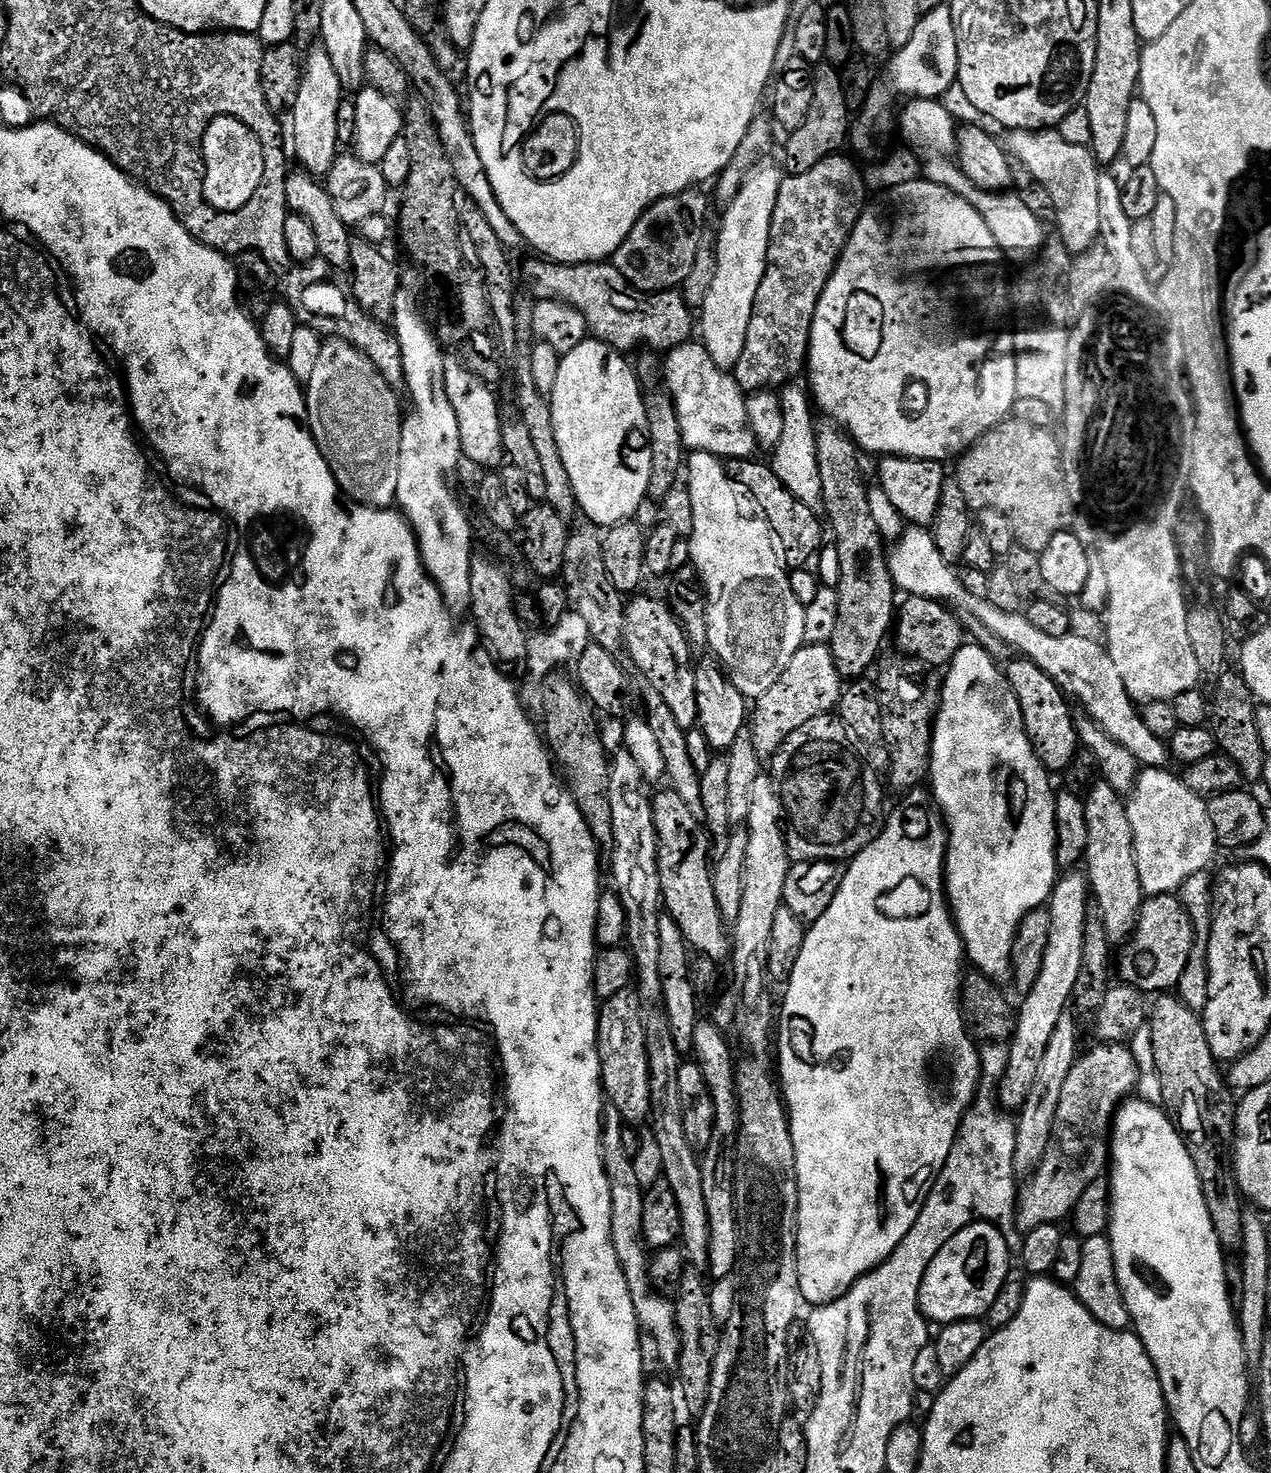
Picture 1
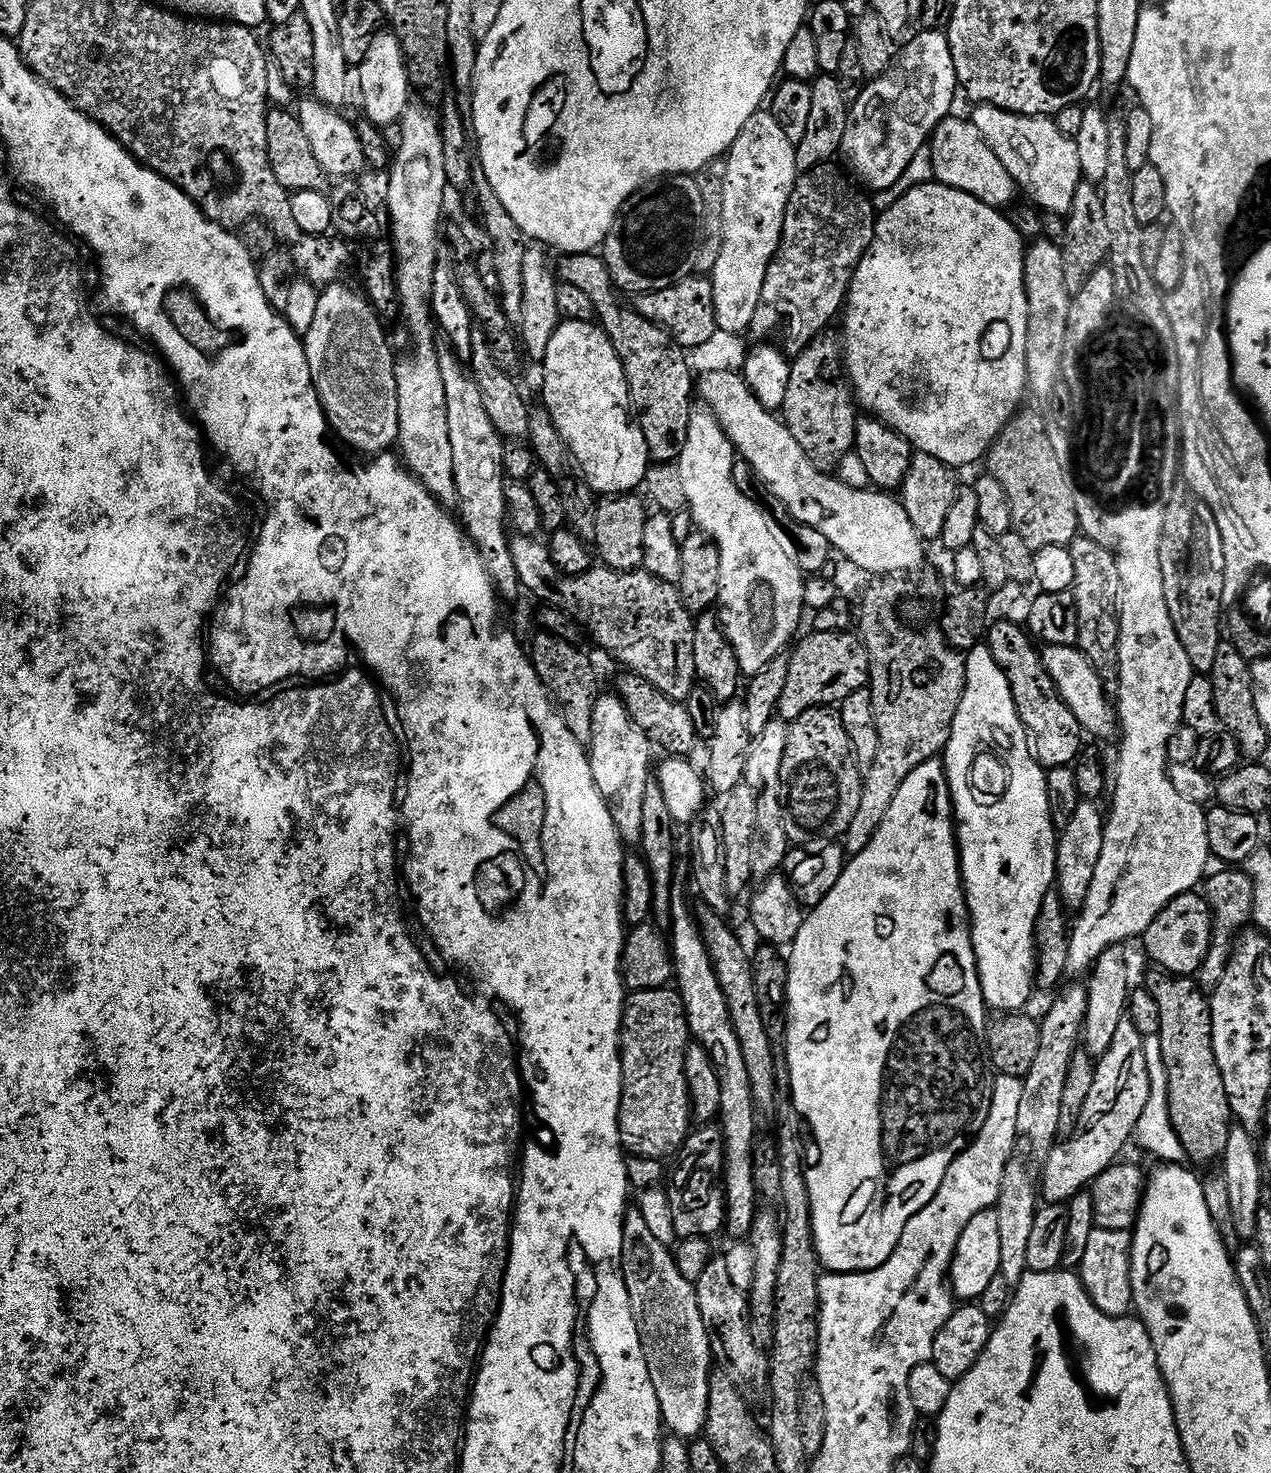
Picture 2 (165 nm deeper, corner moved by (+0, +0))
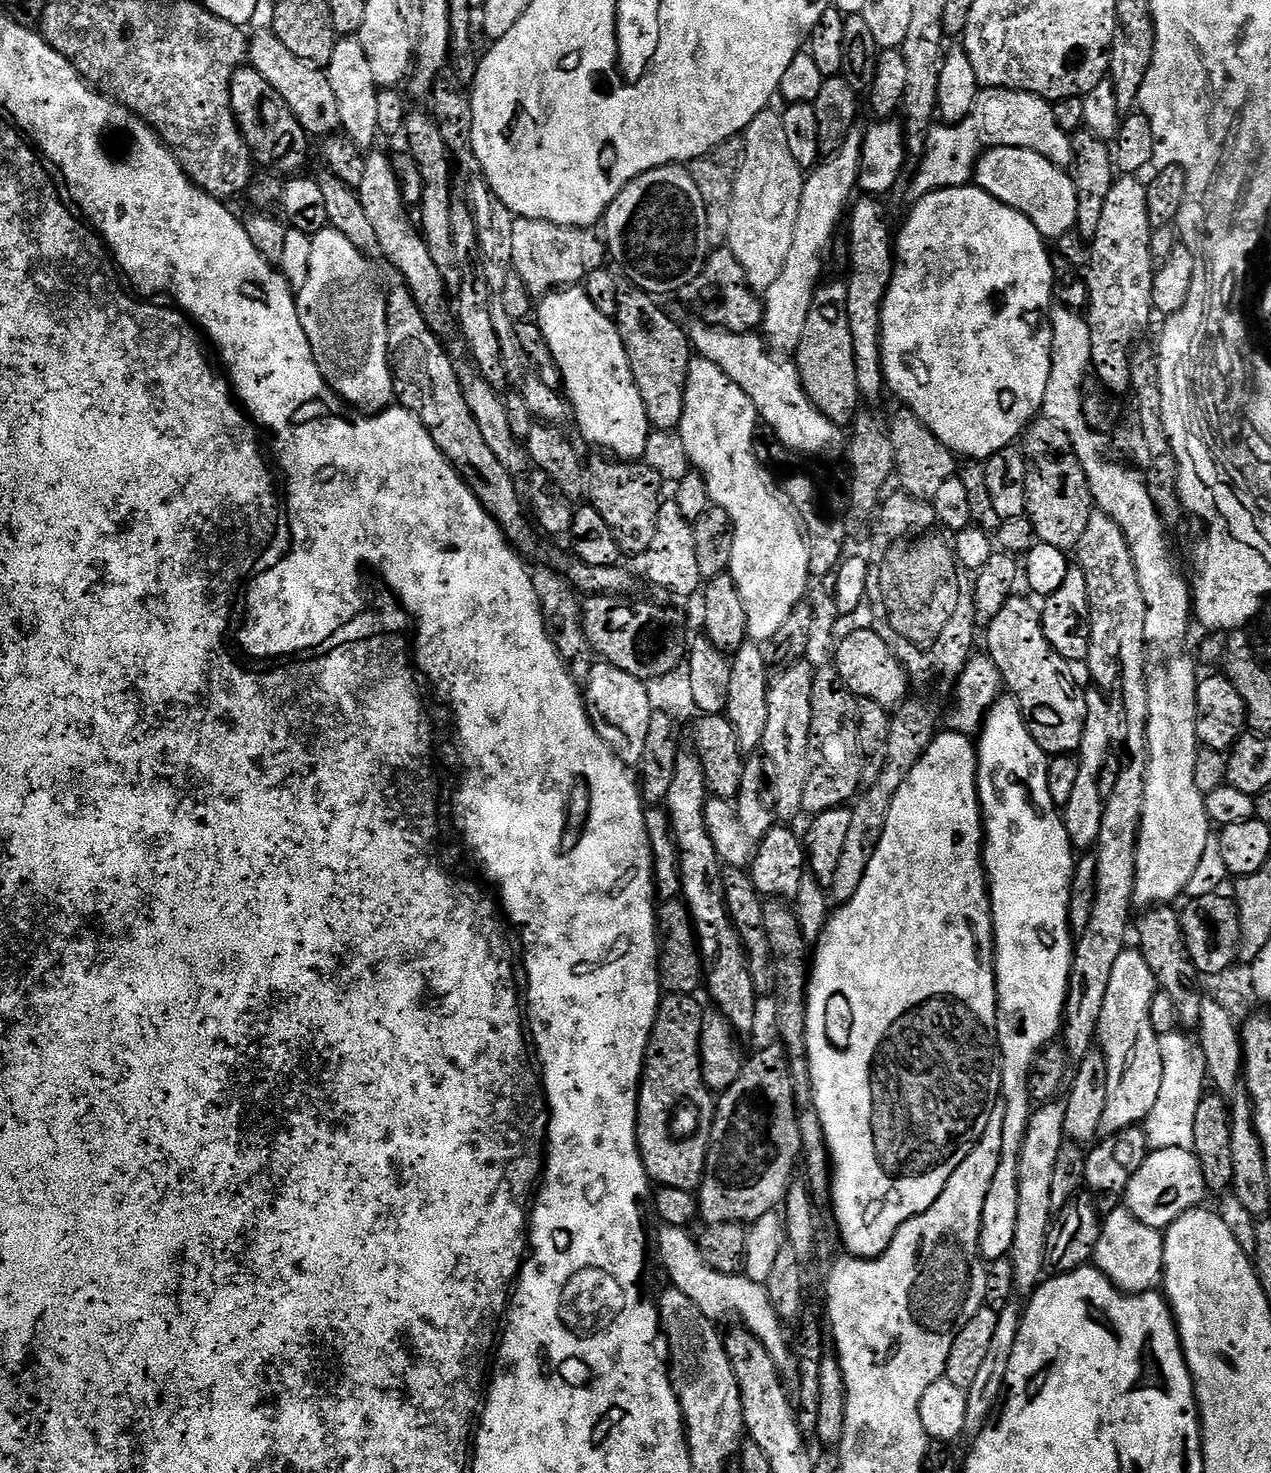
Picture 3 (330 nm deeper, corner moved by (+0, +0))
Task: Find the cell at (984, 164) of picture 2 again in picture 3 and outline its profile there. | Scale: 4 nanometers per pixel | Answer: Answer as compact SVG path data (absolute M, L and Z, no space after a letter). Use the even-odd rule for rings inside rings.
M1014 146L988 148L976 161L974 184L998 202L1026 214L1045 241L1057 242L1076 227L1078 194L1073 177L1034 150Z

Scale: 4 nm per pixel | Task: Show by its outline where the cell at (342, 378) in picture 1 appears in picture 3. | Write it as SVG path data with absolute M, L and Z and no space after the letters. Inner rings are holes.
M329 226L324 228L318 235L312 237L310 252L310 274L307 276L306 285L297 291L297 308L299 310L299 321L306 331L307 340L310 342L311 352L314 354L315 362L326 378L326 382L335 390L337 396L355 411L361 414L375 414L383 412L385 408L393 403L393 380L391 364L389 362L389 326L388 326L388 288L372 258L363 253L360 248L354 246L352 242L340 231Z

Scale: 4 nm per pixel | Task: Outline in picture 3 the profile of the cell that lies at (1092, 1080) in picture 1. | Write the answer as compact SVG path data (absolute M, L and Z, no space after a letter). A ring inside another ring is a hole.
M1125 950L1118 954L1118 962L1114 962L1114 970L1110 974L1110 986L1106 986L1106 1002L1102 1002L1102 1018L1098 1033L1098 1044L1108 1067L1106 1110L1100 1123L1101 1137L1113 1136L1115 1132L1143 1125L1150 1110L1154 1110L1154 1101L1158 1099L1158 1089L1162 1086L1162 1054L1158 1050L1160 1037L1150 1026L1150 1002L1154 1002L1156 991L1156 972L1150 970L1150 966L1146 966L1146 958L1139 950Z

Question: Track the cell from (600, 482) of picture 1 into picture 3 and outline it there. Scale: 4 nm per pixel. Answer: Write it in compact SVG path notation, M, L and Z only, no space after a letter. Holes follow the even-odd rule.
M580 286L549 292L539 304L538 323L546 338L546 346L550 346L550 354L554 354L554 362L558 362L558 370L564 379L562 392L570 405L575 427L580 427L581 434L596 450L603 450L617 460L639 461L646 450L650 425L646 406L642 406L642 394L634 382L634 374L630 370L630 362L626 358L626 350L622 346L615 319L602 314L602 310L594 306L592 299Z

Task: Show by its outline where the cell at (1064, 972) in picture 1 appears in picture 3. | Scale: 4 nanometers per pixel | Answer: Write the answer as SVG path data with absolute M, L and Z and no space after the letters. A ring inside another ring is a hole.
M1099 690L1085 691L1084 697L1088 709L1086 710L1086 726L1082 730L1082 742L1078 753L1080 762L1078 782L1074 785L1070 802L1066 802L1066 806L1062 809L1066 834L1070 838L1073 849L1076 850L1095 849L1098 842L1098 830L1102 830L1105 802L1102 798L1102 790L1098 790L1098 774L1102 774L1102 766L1114 748L1114 708L1109 697Z

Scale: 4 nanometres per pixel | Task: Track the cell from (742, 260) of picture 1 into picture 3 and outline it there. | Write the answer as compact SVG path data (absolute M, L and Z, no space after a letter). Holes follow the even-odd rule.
M765 110L758 113L750 122L750 126L742 133L744 158L740 161L740 172L736 176L730 234L726 245L734 254L734 258L738 258L748 279L748 285L757 294L767 293L768 288L774 286L778 274L782 274L782 265L790 254L791 244L794 243L794 222L798 222L798 202L802 198L806 179L798 162L794 162L794 157L790 155L790 146L786 143L783 115L779 111L772 111Z

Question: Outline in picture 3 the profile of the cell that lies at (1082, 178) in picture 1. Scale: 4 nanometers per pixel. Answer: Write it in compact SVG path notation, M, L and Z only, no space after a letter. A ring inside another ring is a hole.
M986 88L976 95L974 123L980 135L981 145L988 148L1025 148L1050 158L1058 167L1067 169L1073 163L1072 136L1064 133L1056 121L1056 112L1051 103L1029 92L1015 92L1009 88Z

